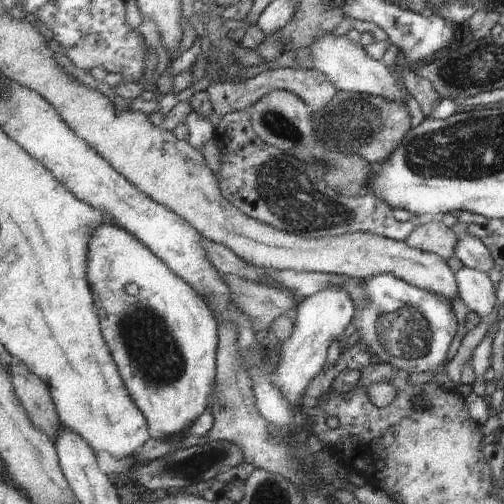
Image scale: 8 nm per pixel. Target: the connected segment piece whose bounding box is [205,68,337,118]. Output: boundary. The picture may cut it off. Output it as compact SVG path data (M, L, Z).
M289 68L265 70L259 76L251 78L249 82L219 82L219 80L215 80L215 82L211 82L211 86L205 92L209 96L209 104L211 104L213 112L223 118L231 112L245 112L249 106L253 106L257 100L261 100L263 96L267 96L273 90L293 92L309 106L311 112L323 110L337 94L337 88L329 80L325 80L325 76L319 70L313 70L313 68L309 68L309 70L289 70Z

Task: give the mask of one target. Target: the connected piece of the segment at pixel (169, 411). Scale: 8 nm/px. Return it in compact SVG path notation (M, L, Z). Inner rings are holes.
M117 224L95 228L89 240L89 286L93 288L93 302L97 300L97 316L101 316L105 344L109 344L117 368L121 368L121 380L127 386L129 398L143 412L149 440L181 442L189 436L195 420L209 410L209 398L215 392L219 326L213 312L187 282L177 278L149 248Z

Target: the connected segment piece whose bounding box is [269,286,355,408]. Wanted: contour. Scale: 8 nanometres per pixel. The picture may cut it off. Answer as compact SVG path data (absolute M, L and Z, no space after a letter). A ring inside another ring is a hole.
M327 286L325 290L313 294L307 300L299 300L299 306L295 310L295 326L291 338L281 346L279 352L279 364L273 374L269 374L269 380L281 390L281 394L291 402L291 406L297 408L299 398L303 396L307 384L323 370L325 354L331 342L339 342L341 332L351 324L351 318L355 314L353 300L343 292L341 286Z

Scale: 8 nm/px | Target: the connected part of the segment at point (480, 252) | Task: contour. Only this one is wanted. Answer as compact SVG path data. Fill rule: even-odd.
M465 234L457 236L455 258L463 264L463 268L471 268L483 274L489 274L495 268L495 262L491 260L491 254L483 246L483 242L479 238L471 238Z

